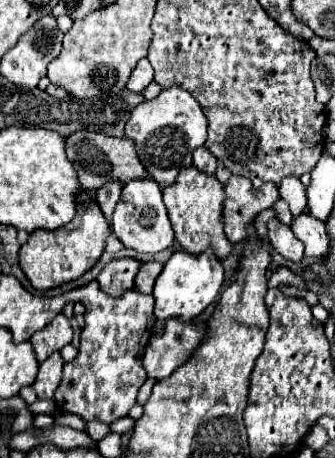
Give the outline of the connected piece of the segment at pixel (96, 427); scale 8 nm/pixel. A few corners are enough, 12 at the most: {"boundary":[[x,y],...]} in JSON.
{"boundary":[[93,420],[85,424],[85,434],[99,442],[109,434],[109,426]]}

